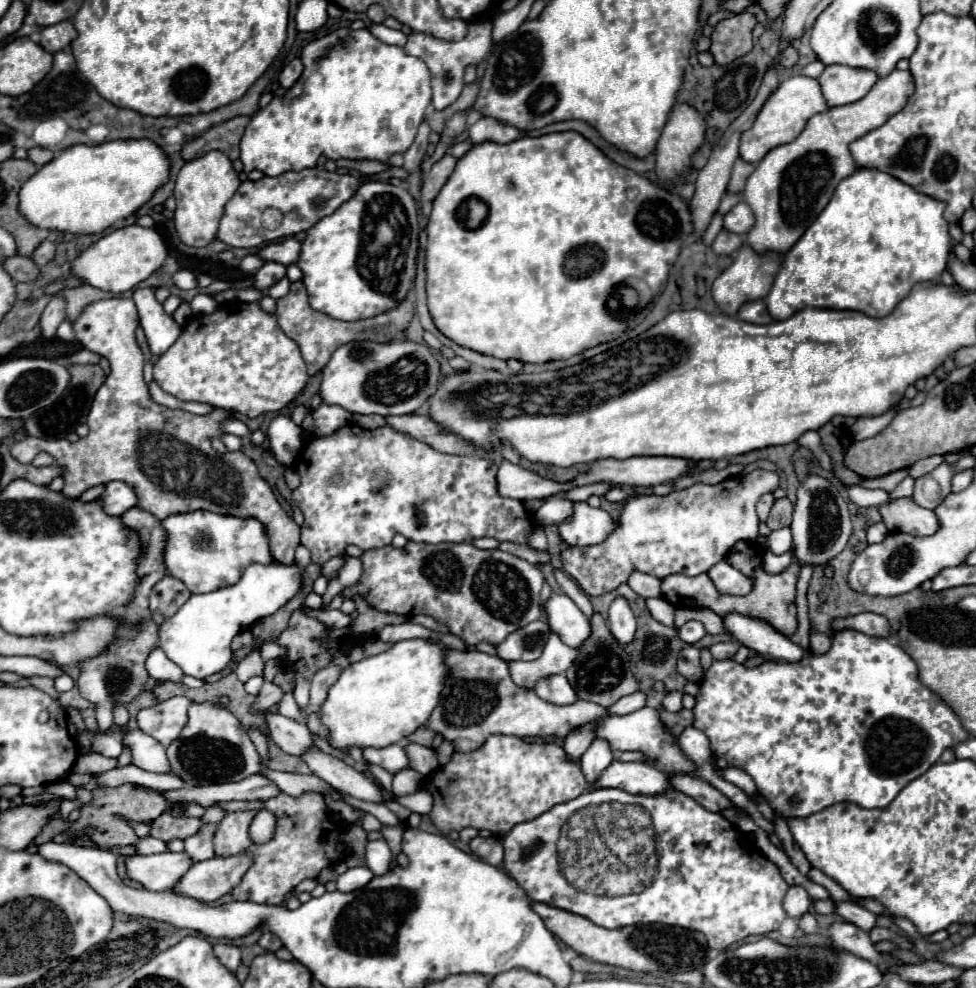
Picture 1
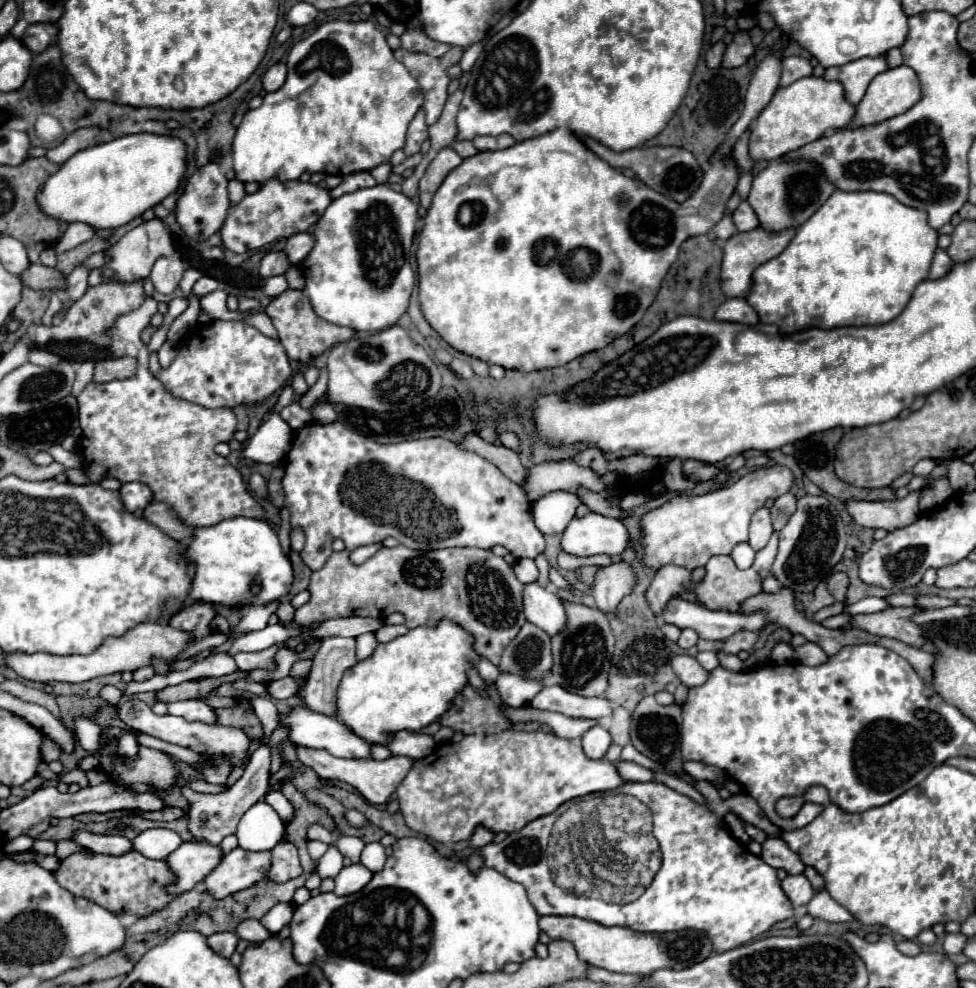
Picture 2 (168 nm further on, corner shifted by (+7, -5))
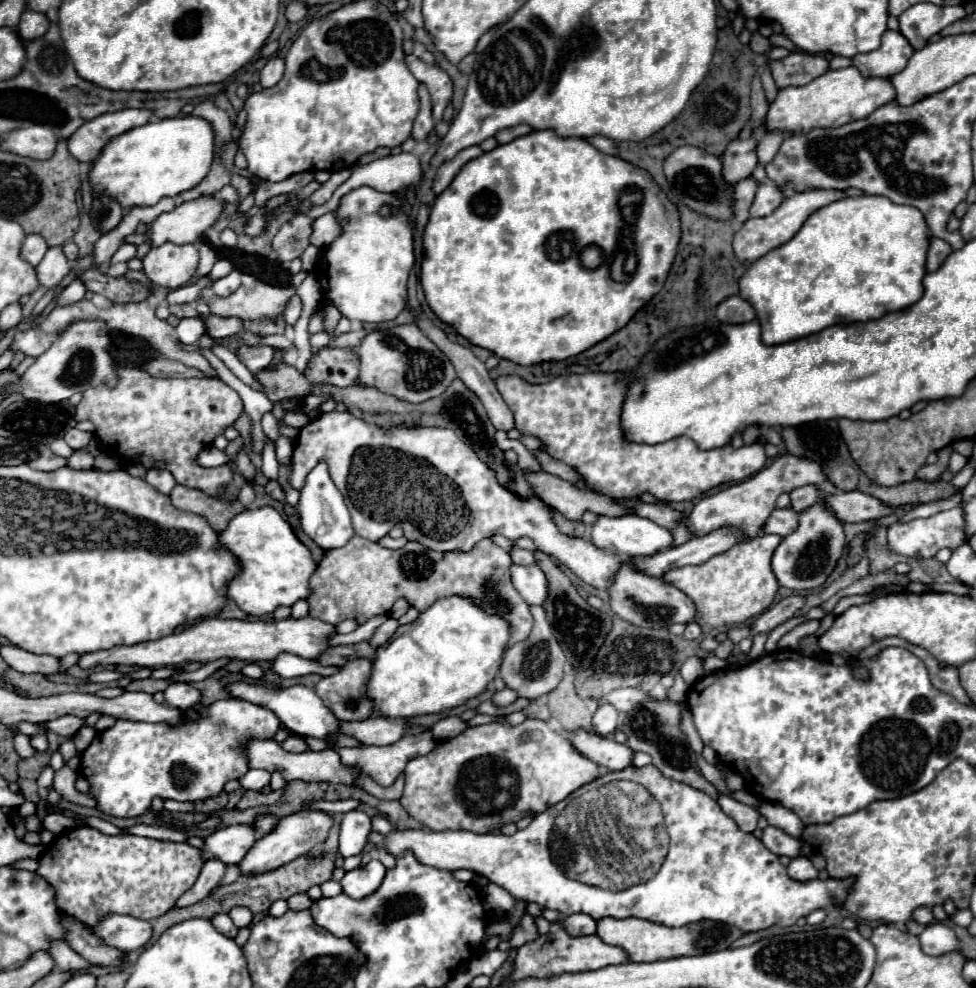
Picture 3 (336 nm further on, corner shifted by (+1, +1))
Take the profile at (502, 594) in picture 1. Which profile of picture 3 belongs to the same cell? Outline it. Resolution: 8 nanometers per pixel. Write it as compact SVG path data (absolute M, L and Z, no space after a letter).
M352 537L348 541L348 545L340 547L340 549L332 549L320 563L316 573L310 579L310 615L316 619L322 619L326 623L338 623L344 619L356 619L358 623L364 623L376 615L384 615L390 613L392 605L396 599L404 597L412 607L416 607L420 613L426 611L434 601L442 599L442 597L468 597L472 599L476 605L480 605L486 613L498 613L502 615L508 623L510 623L510 643L506 647L510 647L514 641L522 641L528 637L530 629L532 629L532 615L530 615L530 605L520 597L520 593L516 593L512 579L510 579L510 567L512 567L512 559L510 555L492 543L492 539L482 539L472 551L448 551L448 553L438 553L432 549L426 549L424 545L416 543L416 541L408 541L402 549L390 551L380 547L378 543L372 541L364 541L362 537Z

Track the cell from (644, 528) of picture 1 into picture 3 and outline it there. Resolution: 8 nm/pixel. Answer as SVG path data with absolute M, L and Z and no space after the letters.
M786 453L786 455L780 455L772 465L760 469L756 475L740 483L734 483L714 495L702 497L692 507L690 515L684 519L684 525L688 527L692 537L704 537L712 533L712 529L722 529L724 525L740 525L740 529L748 529L748 533L752 533L752 537L748 537L748 541L752 541L758 535L764 521L774 511L776 499L780 493L790 493L792 489L802 487L802 485L818 485L824 479L826 477L822 475L822 469L818 463Z

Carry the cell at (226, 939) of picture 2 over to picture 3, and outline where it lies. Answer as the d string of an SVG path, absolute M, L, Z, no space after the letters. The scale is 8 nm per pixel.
M220 913L220 915L216 915L216 917L212 917L212 925L214 925L214 929L218 931L218 933L222 933L222 935L226 935L226 937L236 937L236 933L238 933L238 927L232 923L232 919L228 917L228 915L224 915L224 913Z

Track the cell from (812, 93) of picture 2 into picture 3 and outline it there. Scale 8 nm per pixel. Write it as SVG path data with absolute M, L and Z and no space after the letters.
M856 67L826 71L808 85L780 89L776 99L770 103L764 127L766 131L784 133L810 133L812 129L834 129L850 121L868 117L880 105L890 103L894 95L894 87L888 79L862 77Z

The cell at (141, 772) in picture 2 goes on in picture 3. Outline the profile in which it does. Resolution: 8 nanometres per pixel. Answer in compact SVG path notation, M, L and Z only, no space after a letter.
M224 699L224 701L216 701L212 703L210 707L204 707L204 709L190 709L186 711L188 715L188 721L186 723L180 723L180 725L164 725L164 723L134 723L134 721L116 721L114 727L98 733L94 737L94 741L90 743L90 747L82 753L82 763L80 763L80 771L82 775L90 781L90 795L98 801L98 809L108 813L108 815L114 815L114 817L138 817L142 813L148 811L150 803L154 797L160 797L160 799L174 799L174 801L200 801L200 799L208 799L208 797L214 797L218 795L222 789L224 789L224 783L228 779L240 779L246 771L248 771L248 761L246 761L246 753L240 749L240 745L250 739L250 737L260 737L260 739L270 739L274 737L274 733L278 731L280 727L280 721L278 717L270 711L270 709L264 709L262 705L252 705L248 701L242 701L242 699Z

